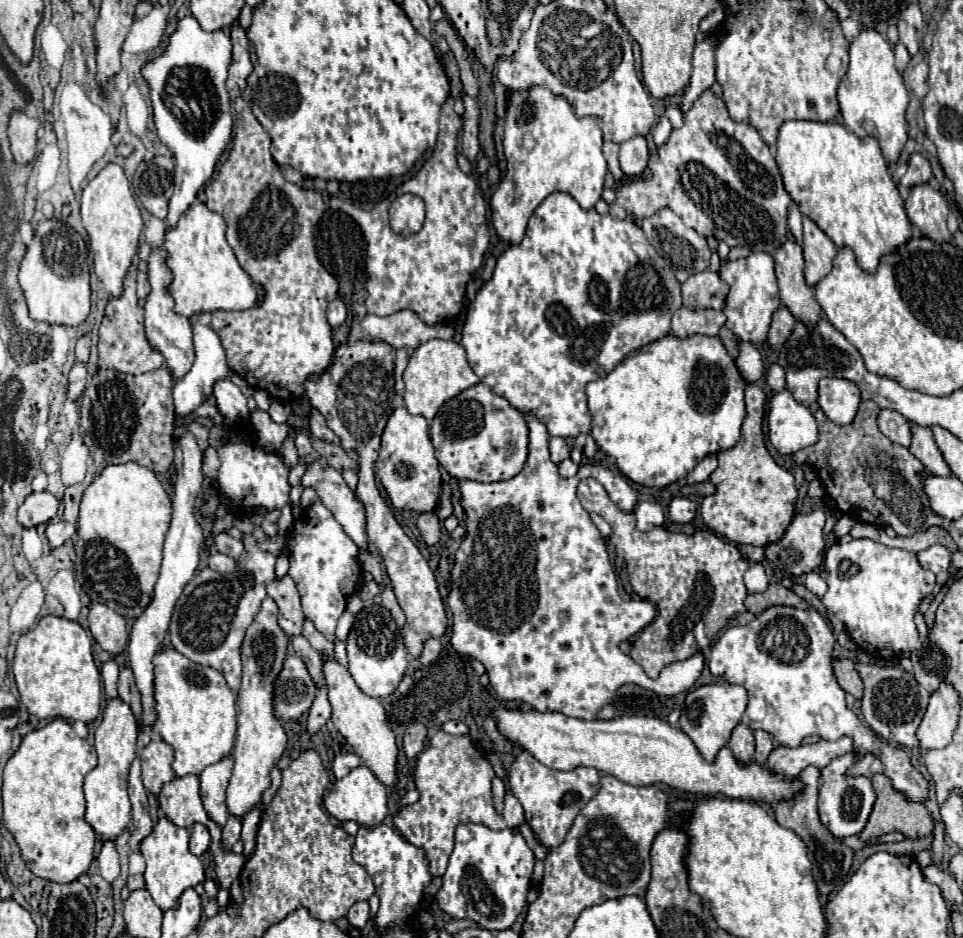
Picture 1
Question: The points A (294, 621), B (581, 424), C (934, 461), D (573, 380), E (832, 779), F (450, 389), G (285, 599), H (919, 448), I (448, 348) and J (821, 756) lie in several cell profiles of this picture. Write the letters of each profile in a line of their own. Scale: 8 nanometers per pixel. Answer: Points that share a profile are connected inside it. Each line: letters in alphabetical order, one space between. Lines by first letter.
A G
B D
C H
E
F I
J

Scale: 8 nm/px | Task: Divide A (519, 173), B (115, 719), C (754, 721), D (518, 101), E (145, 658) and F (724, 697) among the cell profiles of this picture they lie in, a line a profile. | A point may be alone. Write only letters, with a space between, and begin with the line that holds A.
A D
B
C
E
F

